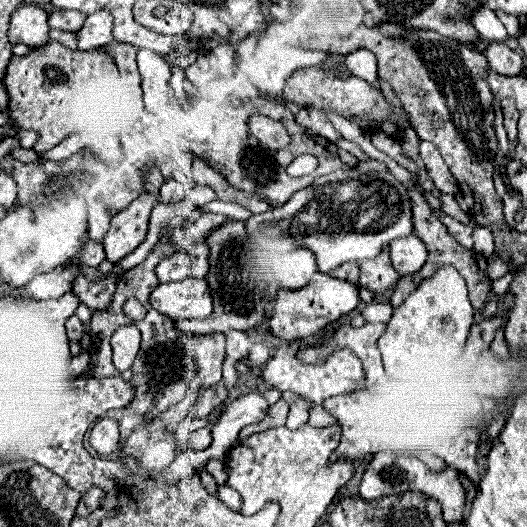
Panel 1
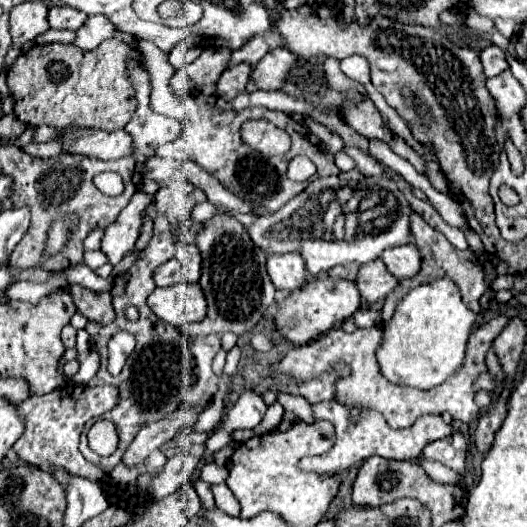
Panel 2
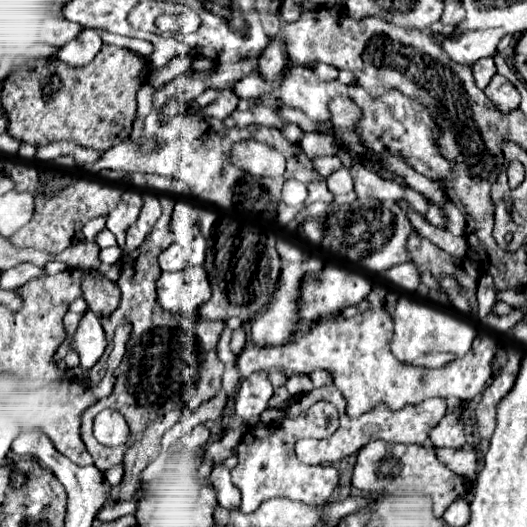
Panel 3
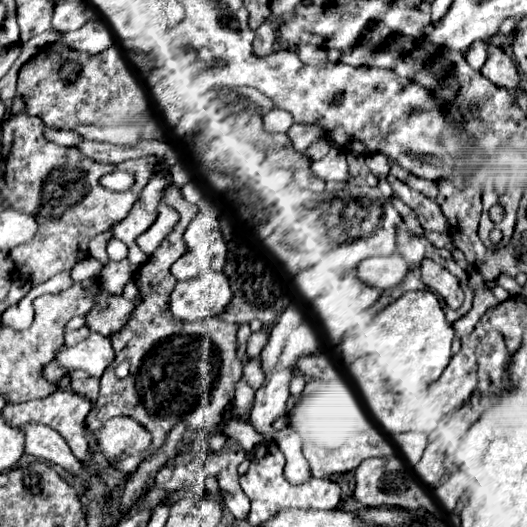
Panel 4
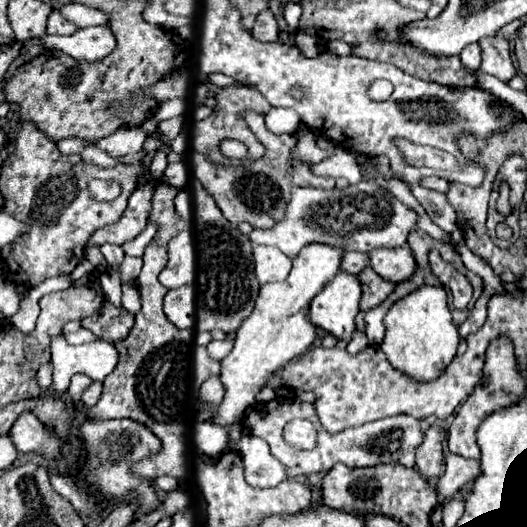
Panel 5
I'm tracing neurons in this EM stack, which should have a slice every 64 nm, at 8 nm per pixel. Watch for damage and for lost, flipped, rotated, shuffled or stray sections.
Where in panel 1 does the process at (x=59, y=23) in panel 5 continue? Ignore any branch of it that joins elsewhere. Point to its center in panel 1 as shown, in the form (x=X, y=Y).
(x=65, y=21)

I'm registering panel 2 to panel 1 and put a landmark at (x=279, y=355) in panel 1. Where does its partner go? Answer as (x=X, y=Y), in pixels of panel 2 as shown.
(x=274, y=360)

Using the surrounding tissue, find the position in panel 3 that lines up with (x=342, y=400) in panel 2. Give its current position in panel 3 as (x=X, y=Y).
(x=348, y=383)

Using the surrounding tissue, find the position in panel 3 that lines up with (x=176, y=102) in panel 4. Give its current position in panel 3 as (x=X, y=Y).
(x=182, y=101)

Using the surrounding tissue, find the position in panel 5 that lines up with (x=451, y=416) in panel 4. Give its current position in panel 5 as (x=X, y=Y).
(x=465, y=409)

